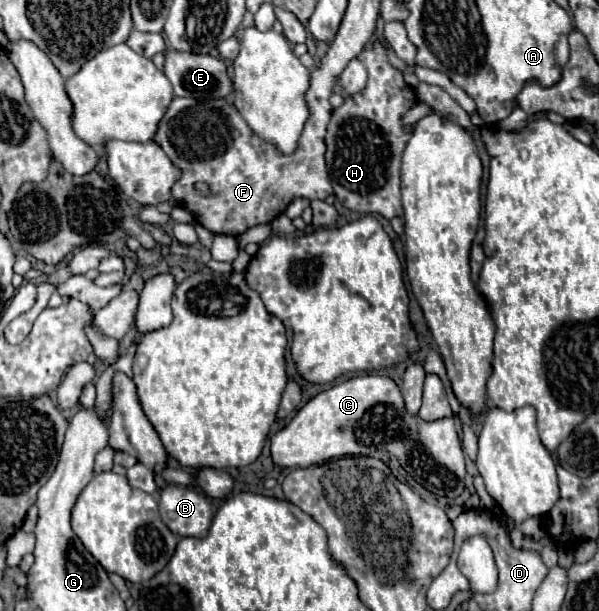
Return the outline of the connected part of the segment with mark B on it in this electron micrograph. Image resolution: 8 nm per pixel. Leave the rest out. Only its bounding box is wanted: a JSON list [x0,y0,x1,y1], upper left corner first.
[159,484,213,538]

